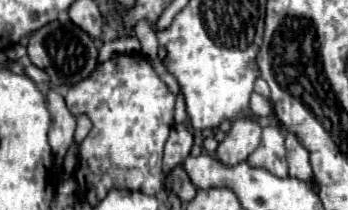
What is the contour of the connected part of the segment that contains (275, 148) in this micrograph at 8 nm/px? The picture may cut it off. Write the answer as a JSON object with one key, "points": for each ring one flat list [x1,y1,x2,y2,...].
{"points":[[264,127,262,129,262,141,258,149,248,157,250,167,262,167,278,177,288,177,286,169,286,149,284,149,284,137,278,131,278,127]]}

